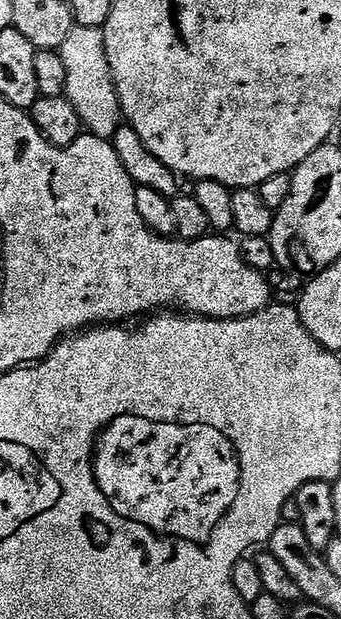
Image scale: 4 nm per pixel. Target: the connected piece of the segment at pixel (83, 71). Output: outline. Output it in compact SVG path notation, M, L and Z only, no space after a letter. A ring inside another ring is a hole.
M75 25L57 51L61 55L61 63L65 63L66 99L73 103L73 111L77 111L84 130L92 137L114 138L121 124L121 114L113 75L109 71L109 59L105 55L102 28Z

